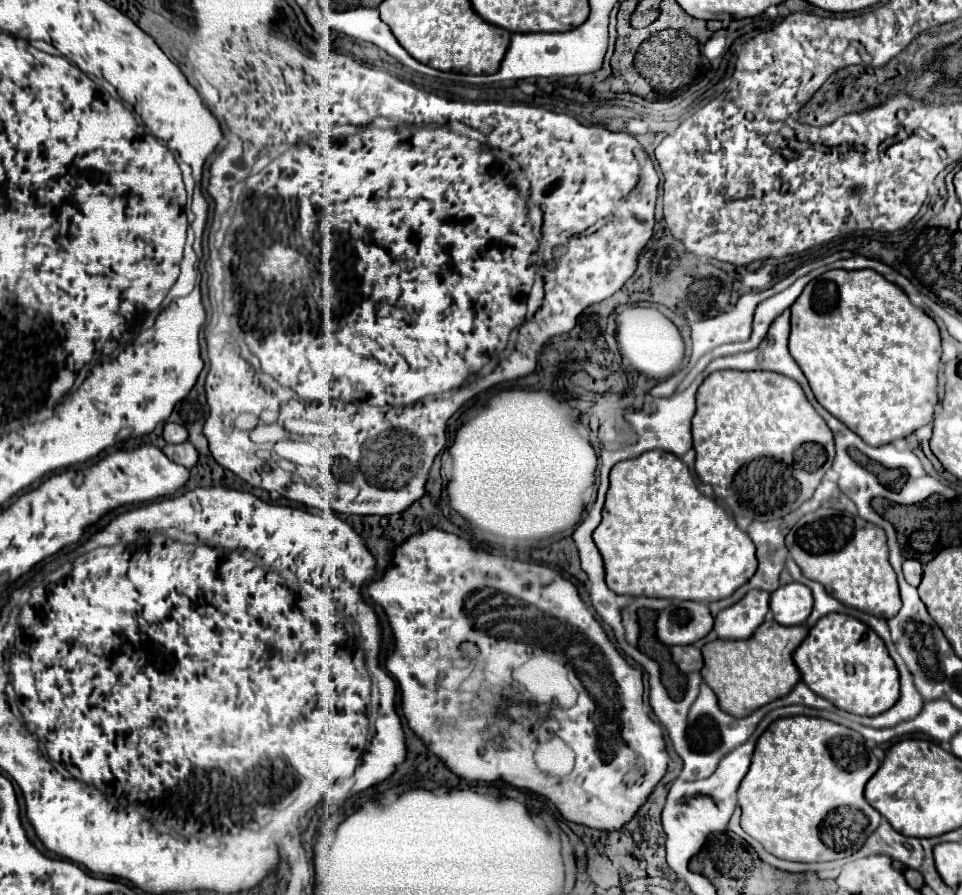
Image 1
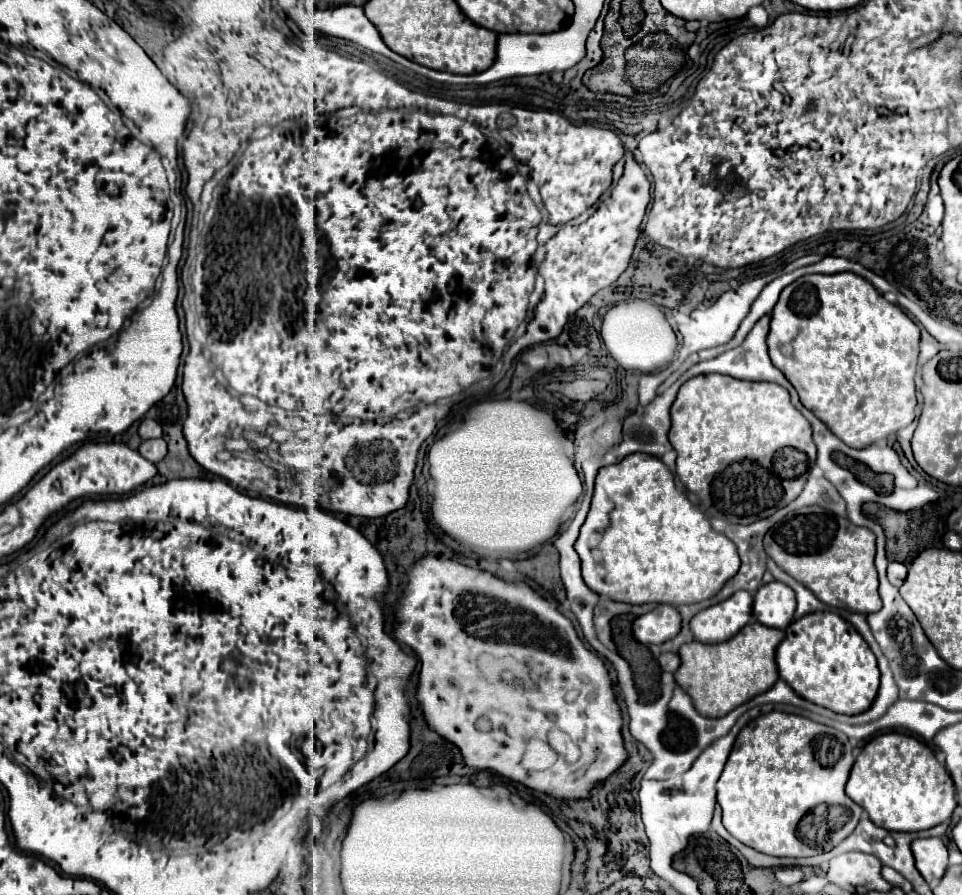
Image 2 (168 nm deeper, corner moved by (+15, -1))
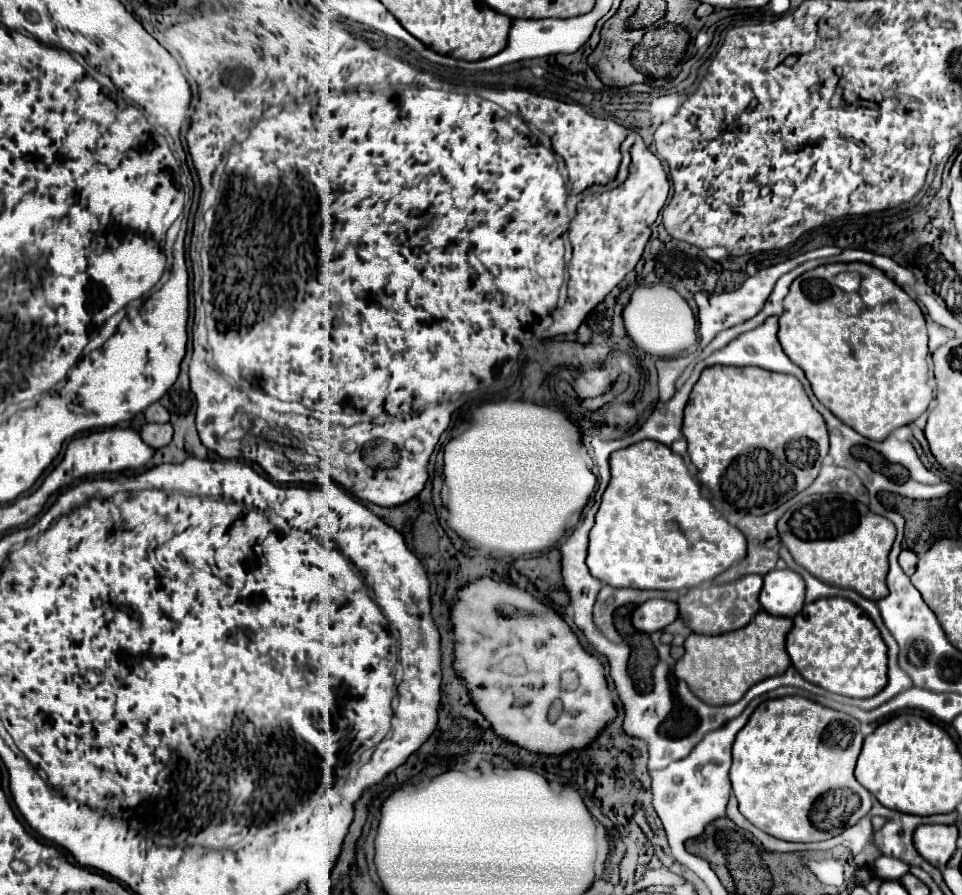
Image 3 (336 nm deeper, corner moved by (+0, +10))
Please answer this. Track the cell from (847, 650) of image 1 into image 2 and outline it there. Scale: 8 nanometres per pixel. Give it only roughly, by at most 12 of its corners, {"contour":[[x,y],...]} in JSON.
{"contour":[[833,611],[791,621],[775,657],[799,697],[857,715],[875,655]]}

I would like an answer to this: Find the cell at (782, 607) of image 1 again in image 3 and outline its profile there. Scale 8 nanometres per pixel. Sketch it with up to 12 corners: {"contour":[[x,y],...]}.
{"contour":[[798,572],[764,576],[760,604],[768,614],[794,618],[804,606]]}

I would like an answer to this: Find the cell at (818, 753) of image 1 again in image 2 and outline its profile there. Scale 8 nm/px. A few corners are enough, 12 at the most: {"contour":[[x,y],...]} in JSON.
{"contour":[[783,711],[739,731],[723,825],[765,855],[827,853],[863,809],[845,733]]}

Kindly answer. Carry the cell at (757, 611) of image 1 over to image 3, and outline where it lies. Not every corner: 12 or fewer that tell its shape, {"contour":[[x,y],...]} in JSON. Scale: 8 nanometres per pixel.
{"contour":[[762,578],[698,586],[678,598],[698,634],[724,634],[760,612]]}

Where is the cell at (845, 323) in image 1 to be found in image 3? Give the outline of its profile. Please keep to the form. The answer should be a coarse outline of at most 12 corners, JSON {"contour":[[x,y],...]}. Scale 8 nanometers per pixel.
{"contour":[[824,264],[778,340],[872,440],[914,422],[926,318],[870,264]]}

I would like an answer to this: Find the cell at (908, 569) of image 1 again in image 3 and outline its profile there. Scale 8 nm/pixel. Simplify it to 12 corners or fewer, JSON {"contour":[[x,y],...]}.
{"contour":[[902,550],[898,562],[908,576],[914,574],[918,558],[912,550]]}

